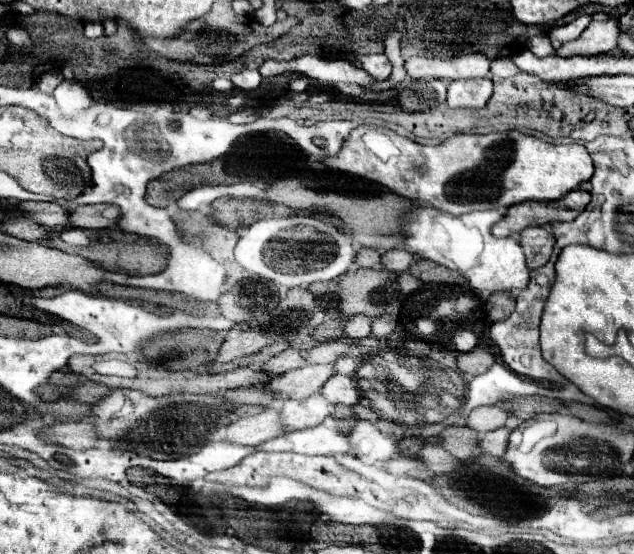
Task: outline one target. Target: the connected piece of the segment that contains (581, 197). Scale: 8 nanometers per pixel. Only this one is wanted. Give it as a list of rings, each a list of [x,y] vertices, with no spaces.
[[[575,189],[555,201],[525,201],[511,205],[505,217],[493,225],[495,237],[509,237],[531,225],[547,225],[559,221],[573,221],[589,205],[589,193]]]

